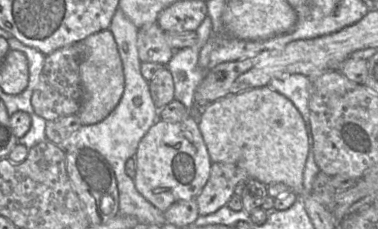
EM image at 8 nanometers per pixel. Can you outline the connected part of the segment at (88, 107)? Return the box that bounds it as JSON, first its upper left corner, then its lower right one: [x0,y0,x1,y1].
[76,29,124,125]

